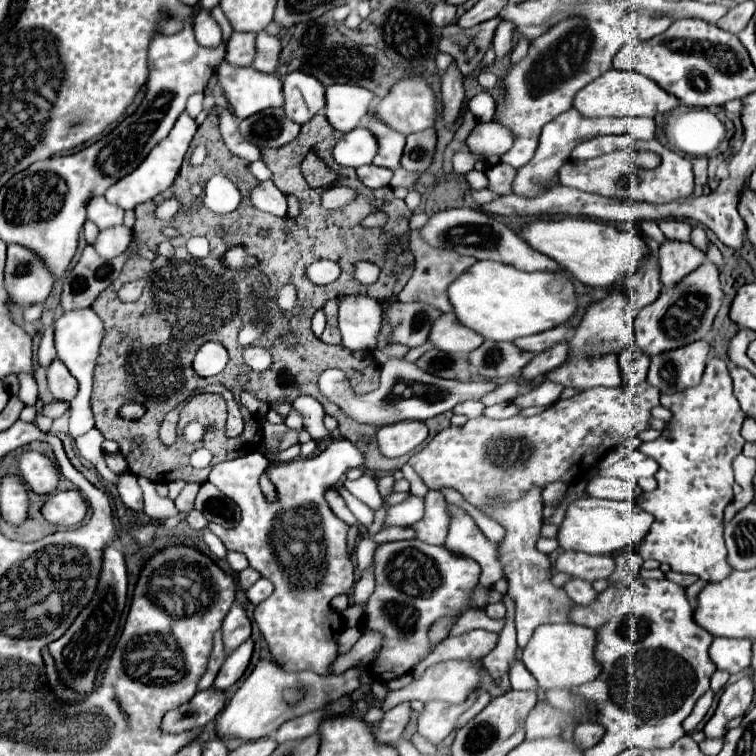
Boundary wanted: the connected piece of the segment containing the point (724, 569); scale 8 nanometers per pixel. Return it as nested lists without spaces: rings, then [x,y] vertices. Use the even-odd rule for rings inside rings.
[[[715,356],[709,358],[705,374],[697,386],[677,394],[661,394],[661,405],[654,407],[651,415],[667,422],[661,436],[643,444],[638,437],[625,440],[601,458],[599,473],[603,476],[601,470],[617,464],[635,450],[657,460],[657,474],[635,480],[644,491],[641,498],[637,498],[637,504],[653,514],[653,526],[637,552],[643,560],[665,562],[659,567],[664,574],[673,570],[719,582],[733,570],[727,562],[723,516],[733,500],[733,460],[743,452],[745,444],[741,436],[745,414],[741,414],[741,406],[733,394],[727,364]],[[624,444],[629,444],[629,448]]]

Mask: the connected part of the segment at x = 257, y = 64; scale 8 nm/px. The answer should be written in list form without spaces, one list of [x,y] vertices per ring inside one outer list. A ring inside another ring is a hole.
[[[265,32],[257,34],[257,58],[253,60],[253,68],[265,74],[273,74],[277,66],[277,58],[281,52],[281,42],[277,36],[269,36]]]

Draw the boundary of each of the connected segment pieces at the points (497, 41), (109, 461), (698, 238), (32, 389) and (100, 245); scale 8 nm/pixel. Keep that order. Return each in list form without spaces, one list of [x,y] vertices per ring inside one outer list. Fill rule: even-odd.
[[[503,20],[501,26],[497,28],[495,38],[493,38],[493,50],[495,50],[497,60],[505,58],[511,52],[511,48],[513,48],[513,44],[511,44],[513,42],[513,32],[515,32],[515,26],[513,26],[513,22],[507,22],[507,20]]]
[[[103,454],[103,458],[105,458],[105,464],[109,466],[109,470],[113,470],[115,474],[117,472],[123,472],[123,470],[127,470],[127,464],[125,464],[125,458],[121,456],[121,454]]]
[[[693,224],[693,230],[691,230],[691,242],[695,242],[703,252],[707,250],[707,242],[709,242],[709,238],[707,238],[703,226],[695,226],[695,224]]]
[[[19,374],[19,398],[25,404],[35,404],[37,402],[37,382],[31,374]]]
[[[111,226],[109,230],[101,230],[93,248],[106,260],[111,260],[127,250],[131,242],[131,230],[125,226]]]

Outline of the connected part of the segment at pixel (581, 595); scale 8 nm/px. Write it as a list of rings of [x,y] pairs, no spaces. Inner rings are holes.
[[[579,578],[569,580],[563,588],[565,588],[565,592],[569,594],[569,598],[575,600],[577,604],[581,604],[581,606],[589,606],[589,604],[593,604],[593,602],[597,600],[597,596],[599,596],[599,592],[595,592],[593,586],[591,586],[589,582],[579,580]]]

